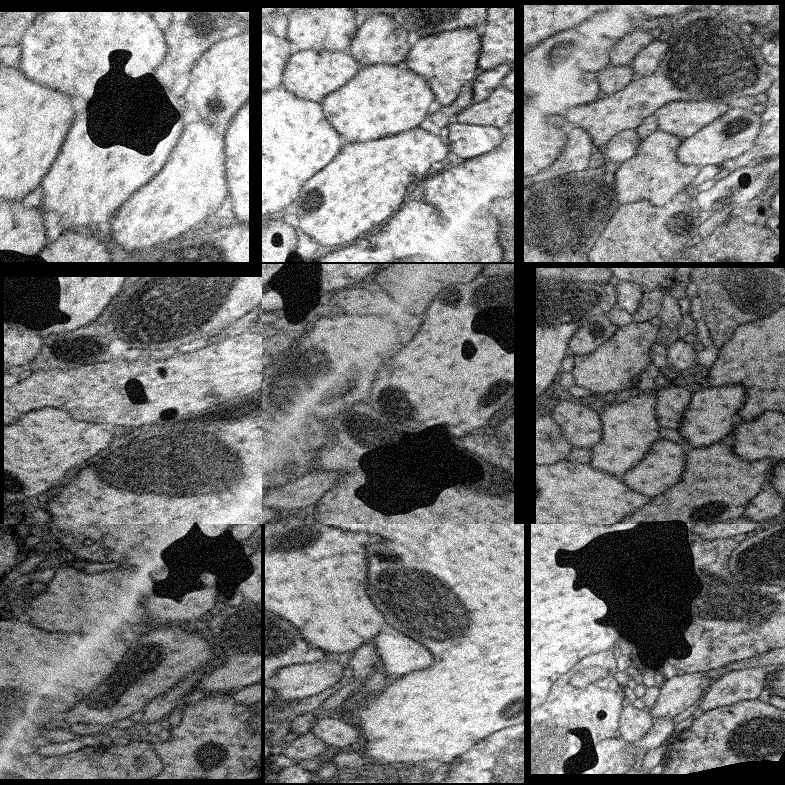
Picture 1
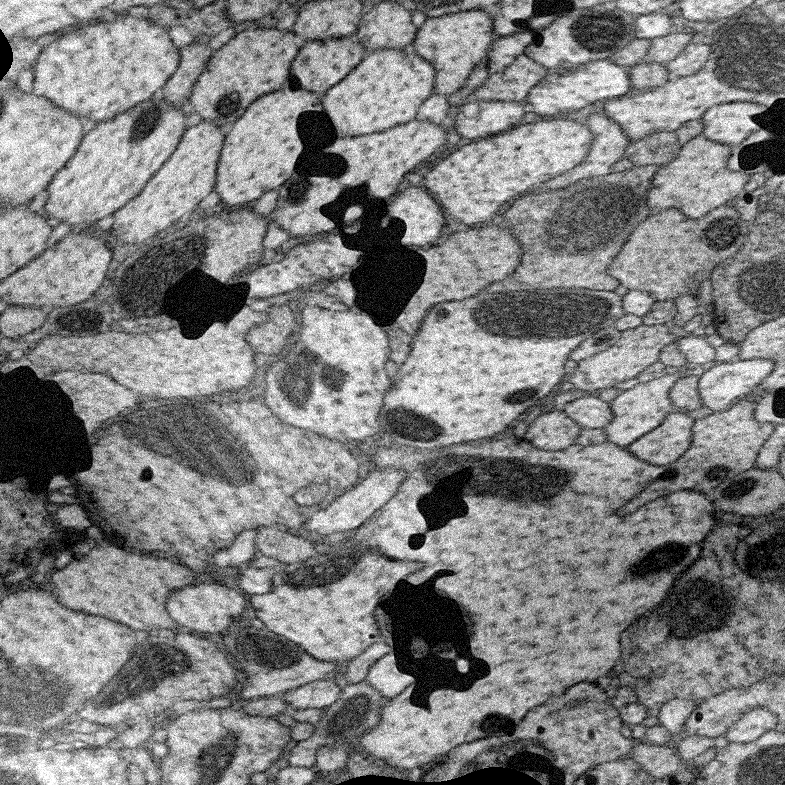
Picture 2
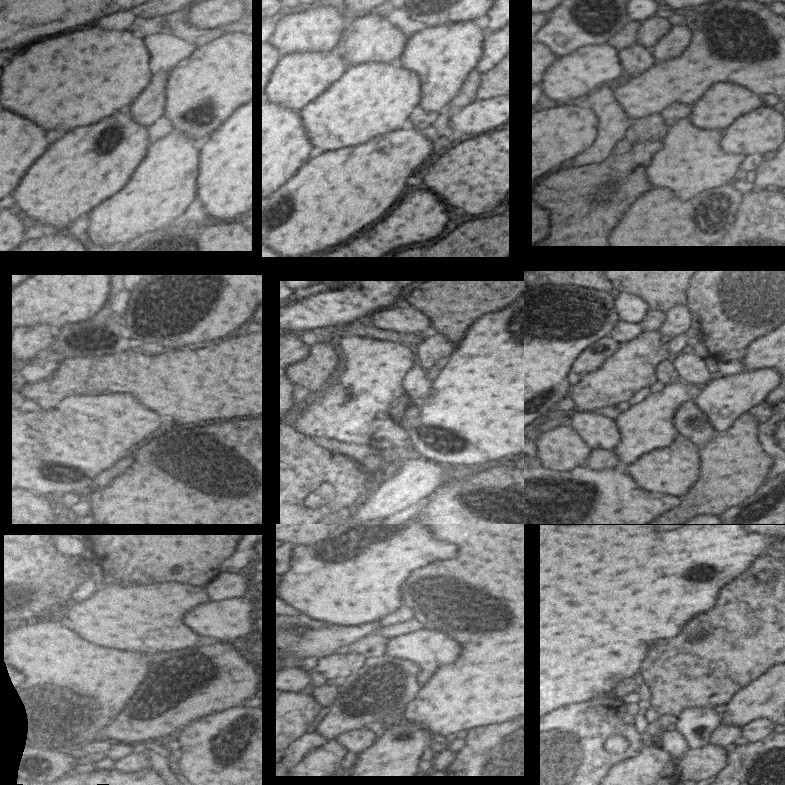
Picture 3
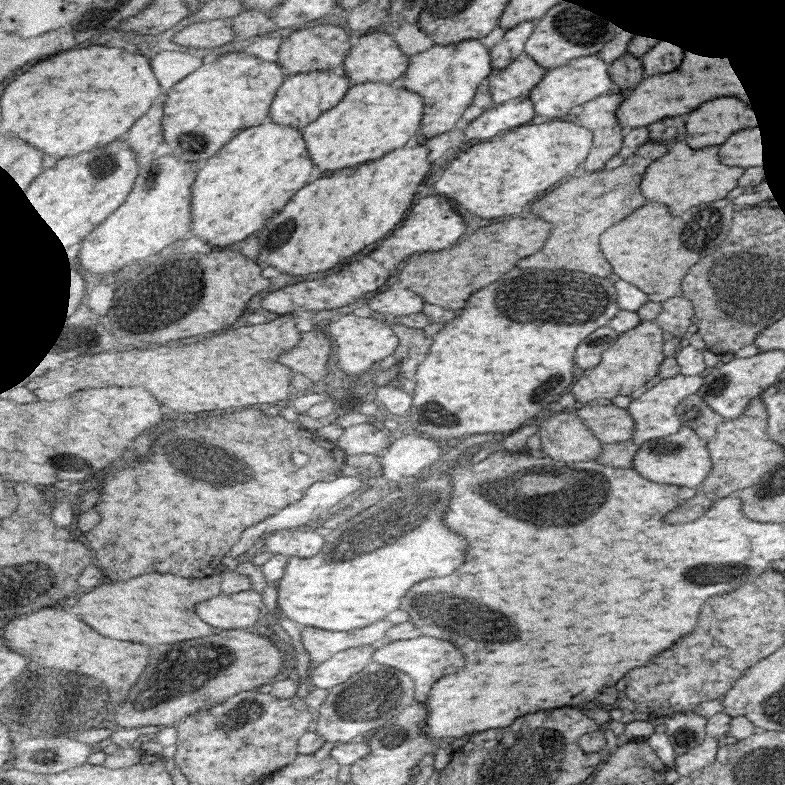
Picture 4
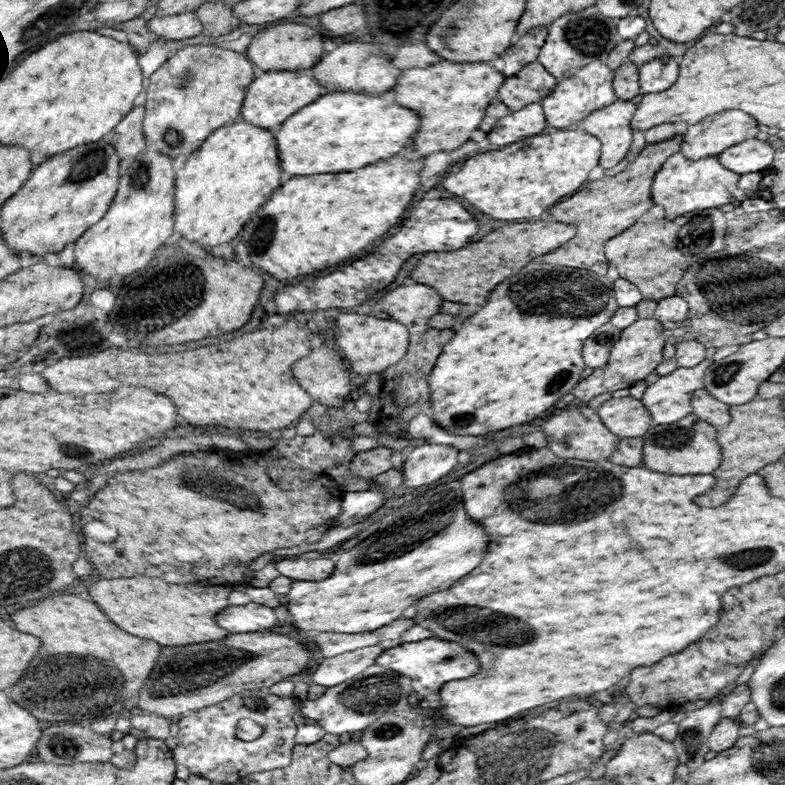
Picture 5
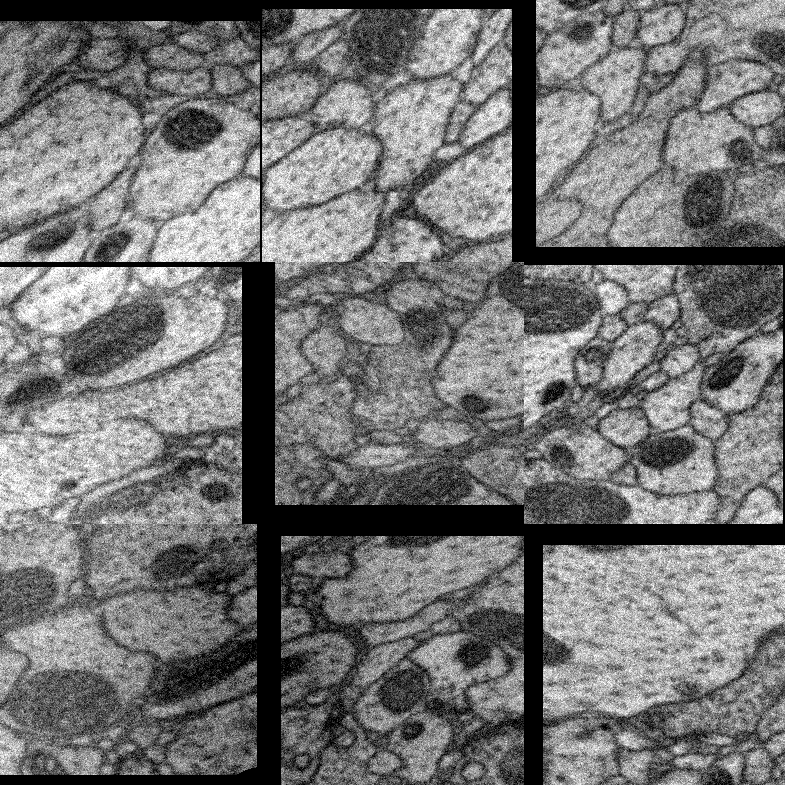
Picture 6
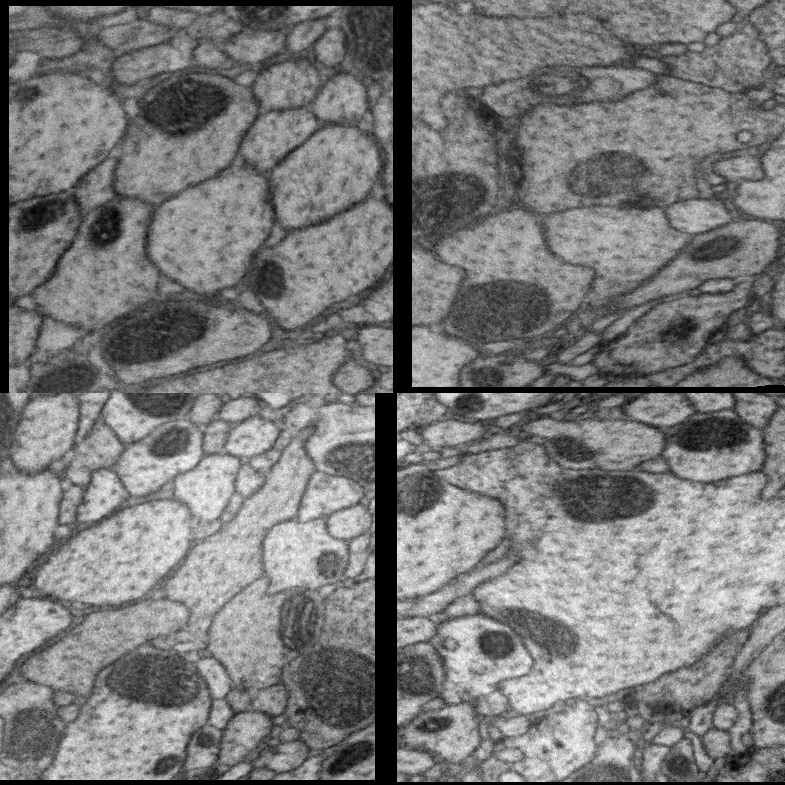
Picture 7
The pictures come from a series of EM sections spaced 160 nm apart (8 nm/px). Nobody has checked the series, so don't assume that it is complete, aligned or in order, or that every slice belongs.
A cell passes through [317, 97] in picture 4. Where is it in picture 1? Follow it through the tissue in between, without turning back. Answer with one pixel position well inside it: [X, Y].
[312, 75]

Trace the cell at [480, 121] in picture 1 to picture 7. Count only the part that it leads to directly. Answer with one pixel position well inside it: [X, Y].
[103, 447]

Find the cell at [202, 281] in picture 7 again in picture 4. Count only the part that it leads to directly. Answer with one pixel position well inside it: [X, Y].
[242, 188]

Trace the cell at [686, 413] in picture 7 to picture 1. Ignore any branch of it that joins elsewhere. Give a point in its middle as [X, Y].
[584, 428]

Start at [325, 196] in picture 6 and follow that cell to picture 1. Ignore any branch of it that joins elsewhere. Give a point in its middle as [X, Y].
[384, 100]

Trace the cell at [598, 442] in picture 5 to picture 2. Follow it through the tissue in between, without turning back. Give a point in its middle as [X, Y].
[555, 431]

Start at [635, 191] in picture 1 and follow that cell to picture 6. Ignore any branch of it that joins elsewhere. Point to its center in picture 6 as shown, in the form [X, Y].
[697, 143]

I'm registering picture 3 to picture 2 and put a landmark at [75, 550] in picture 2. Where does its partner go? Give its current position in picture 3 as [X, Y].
[76, 584]

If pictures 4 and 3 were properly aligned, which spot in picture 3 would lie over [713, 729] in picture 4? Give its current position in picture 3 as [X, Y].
[729, 730]

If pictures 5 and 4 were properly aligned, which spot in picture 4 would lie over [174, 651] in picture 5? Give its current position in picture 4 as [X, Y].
[173, 655]

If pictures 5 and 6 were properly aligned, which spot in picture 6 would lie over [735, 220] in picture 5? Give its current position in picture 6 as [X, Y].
[746, 181]

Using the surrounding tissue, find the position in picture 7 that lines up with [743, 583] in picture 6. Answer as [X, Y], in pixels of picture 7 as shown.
[733, 547]

